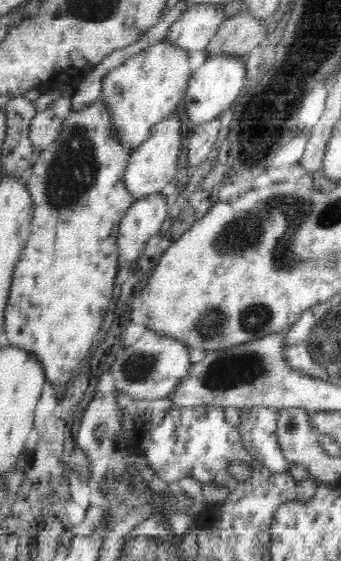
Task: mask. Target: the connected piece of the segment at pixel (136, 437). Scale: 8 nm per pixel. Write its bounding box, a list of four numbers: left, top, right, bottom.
[113,390,175,454]

